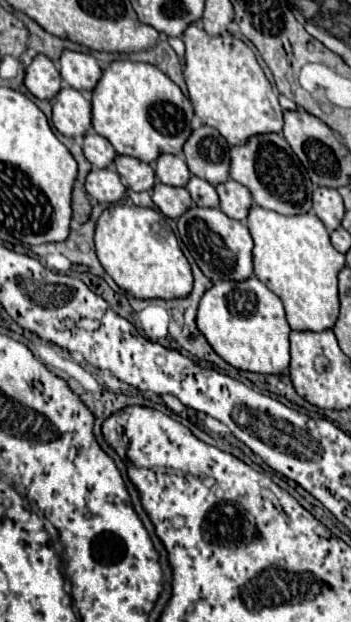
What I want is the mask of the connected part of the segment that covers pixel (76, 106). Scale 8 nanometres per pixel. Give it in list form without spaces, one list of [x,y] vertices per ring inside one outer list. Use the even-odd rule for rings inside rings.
[[[65,86],[53,102],[53,124],[63,136],[85,136],[91,130],[91,102],[79,90]]]

